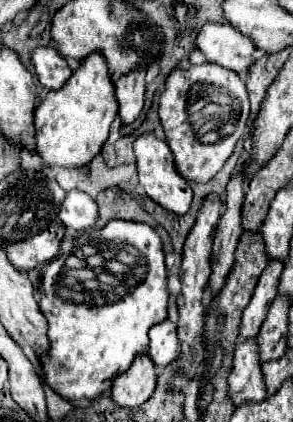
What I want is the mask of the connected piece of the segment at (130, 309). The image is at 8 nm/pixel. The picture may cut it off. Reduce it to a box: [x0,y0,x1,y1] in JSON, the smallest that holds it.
[39,220,169,400]

